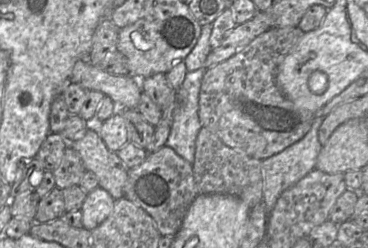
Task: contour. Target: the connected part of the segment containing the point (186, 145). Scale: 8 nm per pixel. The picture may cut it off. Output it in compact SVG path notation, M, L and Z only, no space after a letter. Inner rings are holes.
M204 65L194 72L187 72L183 84L177 90L176 109L173 113L173 122L166 141L166 146L172 148L184 160L191 163L191 165L195 158L196 138L200 129L203 127L199 120L198 110L201 81L205 70L206 68Z

